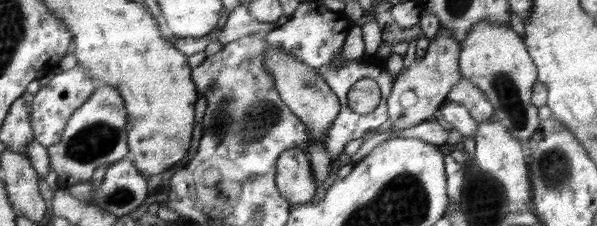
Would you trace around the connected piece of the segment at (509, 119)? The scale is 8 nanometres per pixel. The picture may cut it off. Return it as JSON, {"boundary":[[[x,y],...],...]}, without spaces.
{"boundary":[[[481,20],[460,47],[458,66],[462,77],[483,90],[494,105],[494,119],[506,126],[517,141],[529,143],[542,120],[538,107],[531,103],[532,87],[538,82],[538,68],[529,56],[525,40],[511,26]]]}

